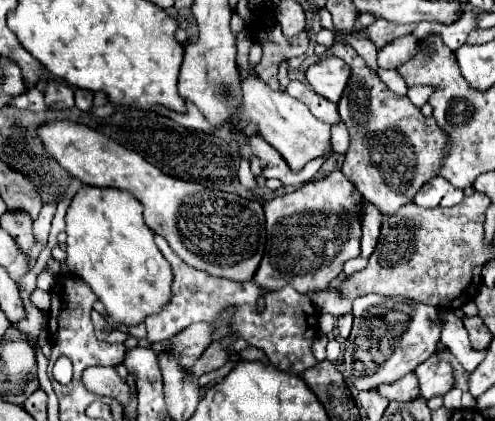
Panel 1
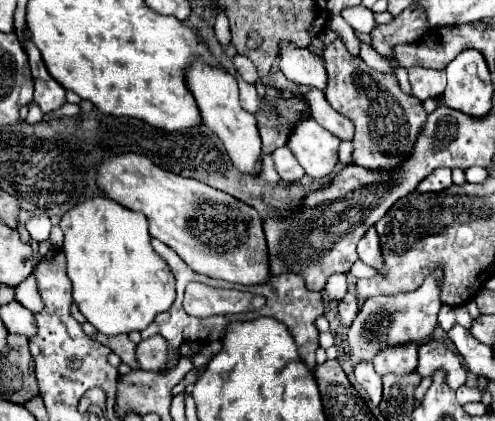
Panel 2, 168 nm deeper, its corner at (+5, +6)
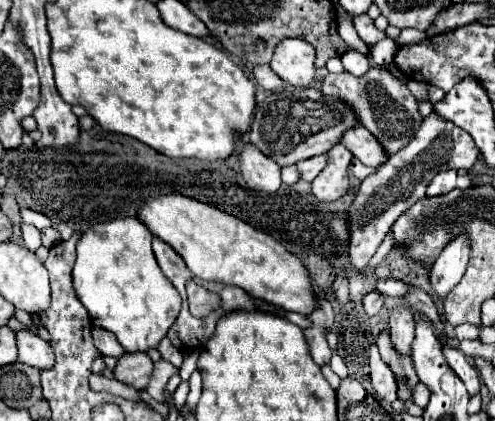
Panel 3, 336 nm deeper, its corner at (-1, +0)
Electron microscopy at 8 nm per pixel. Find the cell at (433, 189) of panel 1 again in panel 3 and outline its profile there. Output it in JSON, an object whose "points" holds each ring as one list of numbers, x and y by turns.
{"points":[[454,170,438,172,428,186,428,196,440,196,440,194,446,194,454,188,456,188,456,172]]}

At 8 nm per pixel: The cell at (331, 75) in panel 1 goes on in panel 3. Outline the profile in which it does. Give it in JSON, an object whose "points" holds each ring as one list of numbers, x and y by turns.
{"points":[[300,38,282,40,270,60,270,68,290,86,308,88,314,82,314,48]]}

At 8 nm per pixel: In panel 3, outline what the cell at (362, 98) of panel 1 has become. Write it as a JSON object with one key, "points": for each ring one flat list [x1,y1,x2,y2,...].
{"points":[[374,66,362,78,354,78,348,72,328,74,322,80,322,92,326,96,338,96,344,102,350,102,350,106,354,106,358,110,358,118,362,118,362,126,368,128,382,142,382,146,386,146,388,154,394,154,402,146,406,146,406,142,410,142,410,138,422,124,422,116,418,112,418,102,414,100,414,96,406,88,406,84,402,84,386,68]]}

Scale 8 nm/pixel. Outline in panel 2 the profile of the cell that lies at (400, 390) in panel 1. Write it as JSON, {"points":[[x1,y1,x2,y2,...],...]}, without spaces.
{"points":[[410,344,410,346,400,346,400,348,384,348,382,352,376,354,372,364,380,376,384,374,406,376,416,370,418,346]]}

